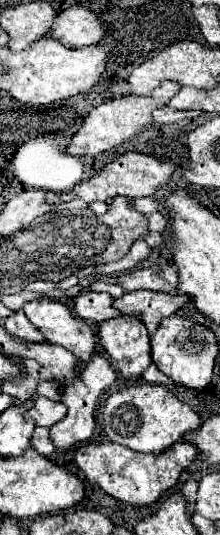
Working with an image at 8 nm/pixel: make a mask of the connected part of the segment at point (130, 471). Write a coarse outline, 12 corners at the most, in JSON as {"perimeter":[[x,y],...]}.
{"perimeter":[[113,442],[75,462],[109,496],[147,506],[177,484],[197,446],[141,454]]}

